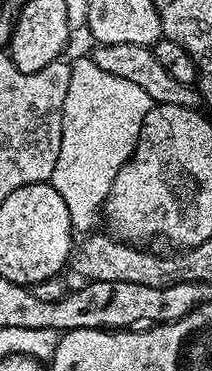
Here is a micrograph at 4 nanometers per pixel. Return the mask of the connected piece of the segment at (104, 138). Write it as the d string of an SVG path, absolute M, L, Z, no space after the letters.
M90 56L72 60L70 66L69 92L65 95L63 108L61 151L57 155L57 167L53 167L49 184L57 191L57 195L61 195L69 210L72 230L91 231L96 228L94 225L98 221L100 224L100 210L107 202L113 179L117 179L117 171L121 171L121 167L125 167L125 163L133 155L137 139L141 135L141 127L145 123L145 115L149 115L153 102L149 95L145 95L145 91L141 91L141 87L137 87L137 83L129 83L129 79L121 79L117 75L109 75L109 71L101 71L101 67L97 67Z

